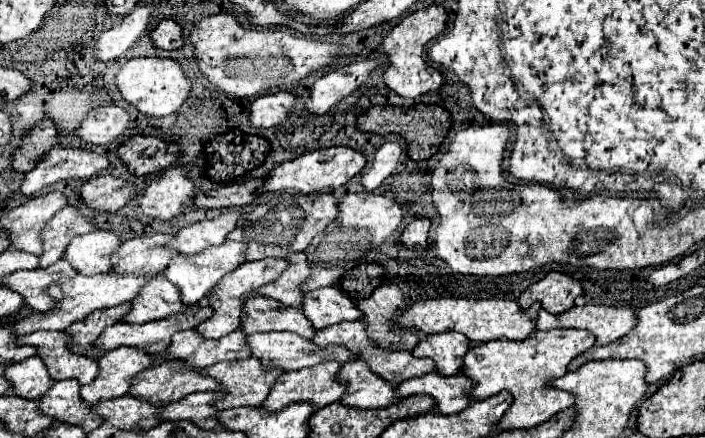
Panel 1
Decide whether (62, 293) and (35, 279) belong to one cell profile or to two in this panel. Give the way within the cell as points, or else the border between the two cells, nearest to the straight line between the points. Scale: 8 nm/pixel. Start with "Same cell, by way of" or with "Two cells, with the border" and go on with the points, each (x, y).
Two cells, with the border (38, 313), (48, 312), (51, 308), (54, 308), (55, 301), (48, 293), (48, 289), (53, 284), (58, 283), (60, 279), (74, 278), (78, 274)

